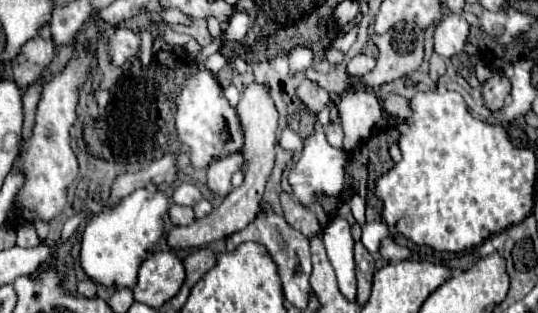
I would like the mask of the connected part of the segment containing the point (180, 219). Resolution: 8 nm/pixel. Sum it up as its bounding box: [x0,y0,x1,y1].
[169,205,195,227]

